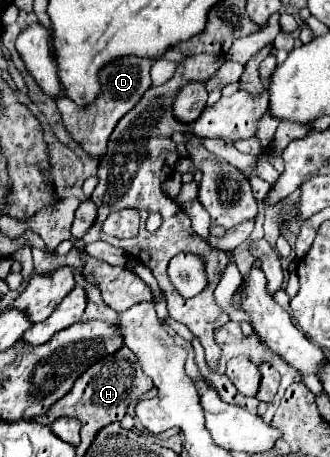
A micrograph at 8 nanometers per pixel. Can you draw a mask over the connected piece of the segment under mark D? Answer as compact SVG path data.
M121 57L121 59L113 61L113 63L109 63L105 69L101 69L103 93L87 109L85 107L77 109L77 105L71 99L67 99L67 97L57 99L57 107L61 111L65 129L69 131L69 135L73 137L73 141L83 147L83 151L89 157L99 159L99 157L105 155L105 147L109 143L109 135L113 133L117 121L129 109L133 109L133 105L137 105L137 101L141 99L141 95L145 93L145 89L149 89L149 85L151 85L151 77L149 77L151 65L153 65L151 59L141 59L141 57Z

